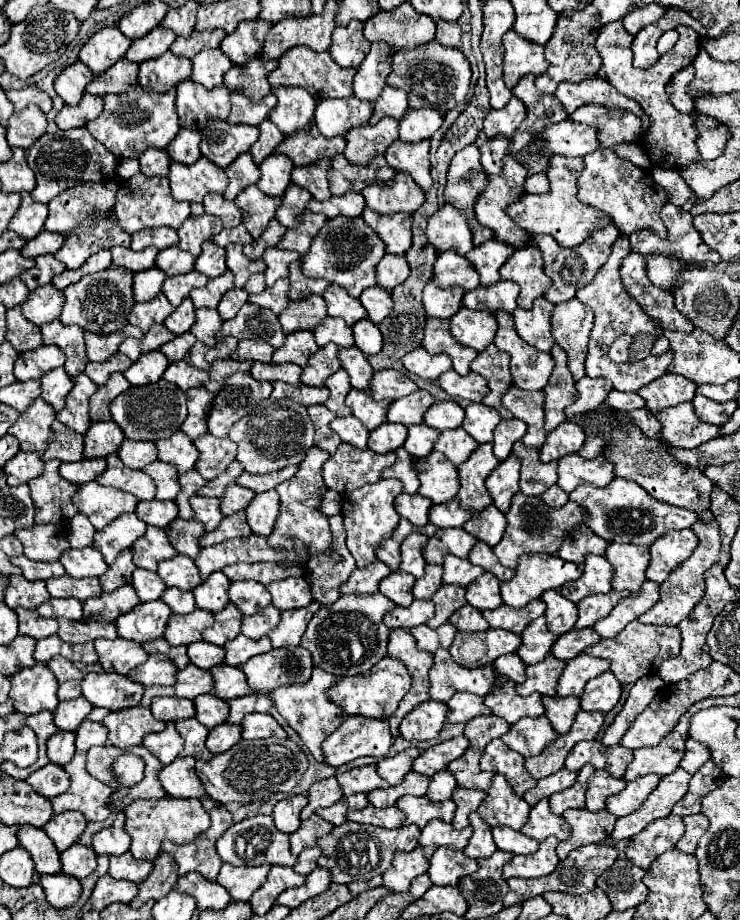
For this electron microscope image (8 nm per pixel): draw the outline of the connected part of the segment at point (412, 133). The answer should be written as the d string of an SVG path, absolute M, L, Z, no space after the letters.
M433 108L409 110L399 122L399 138L403 142L419 142L431 138L443 124L443 118Z

